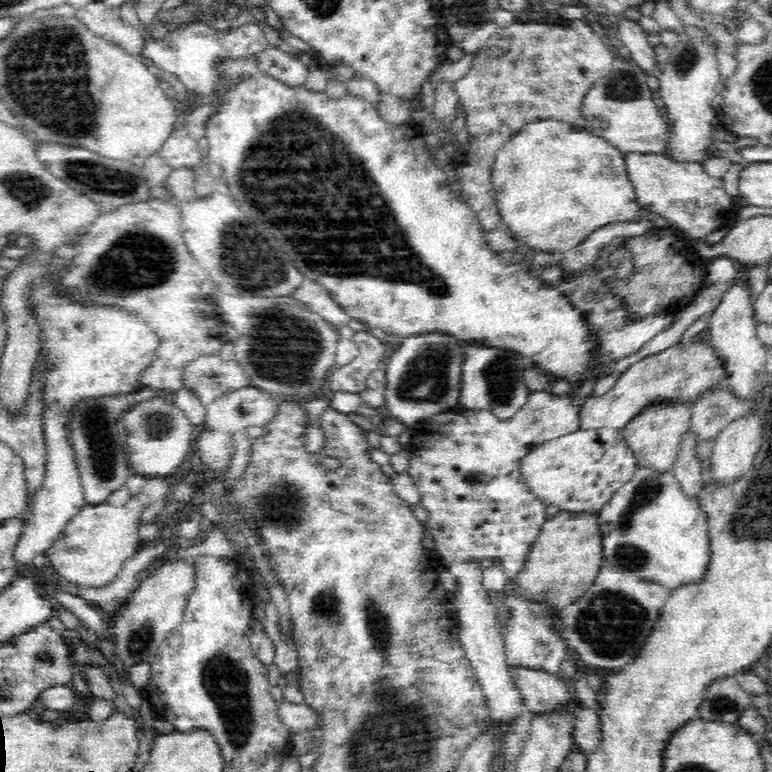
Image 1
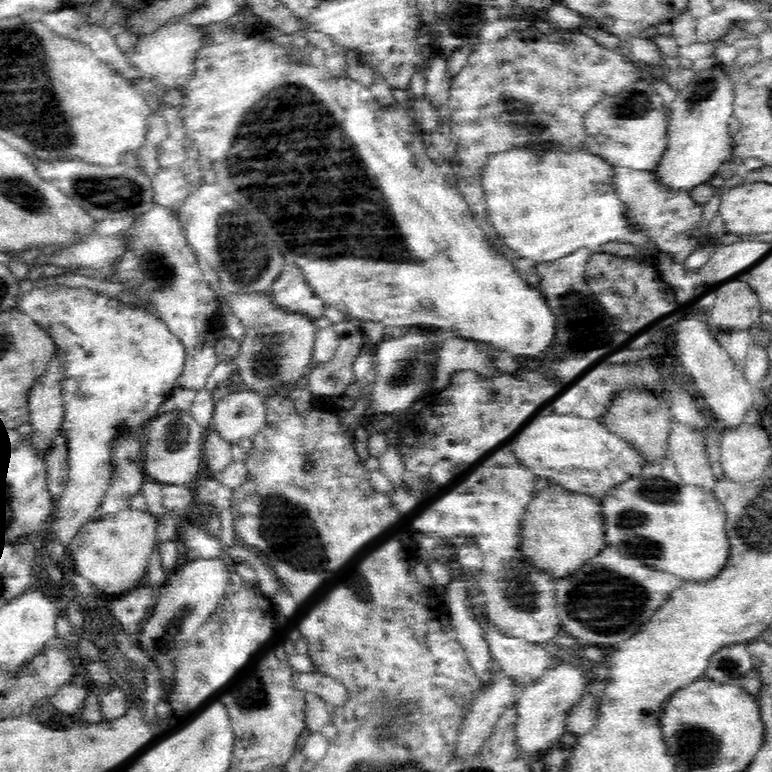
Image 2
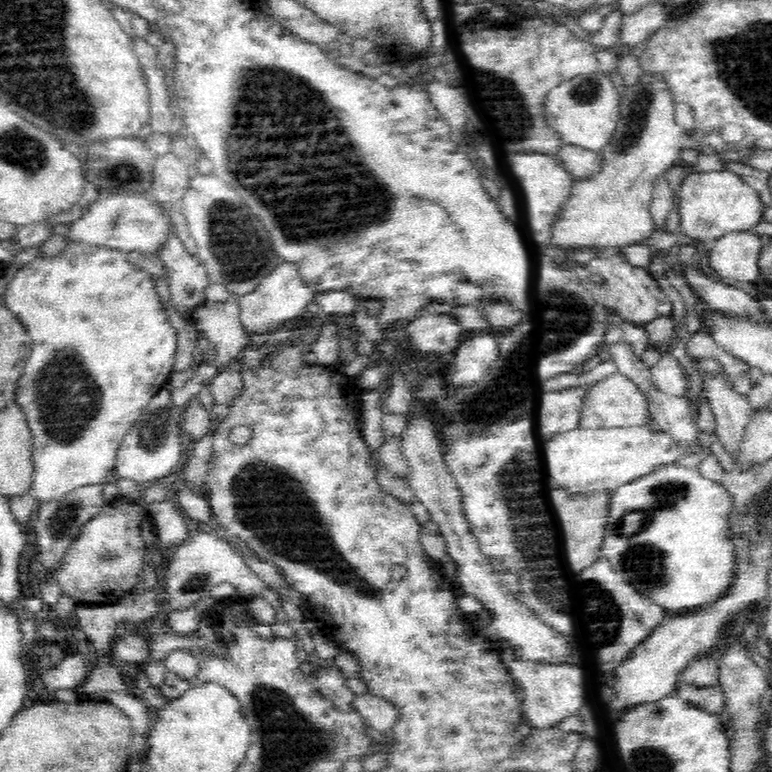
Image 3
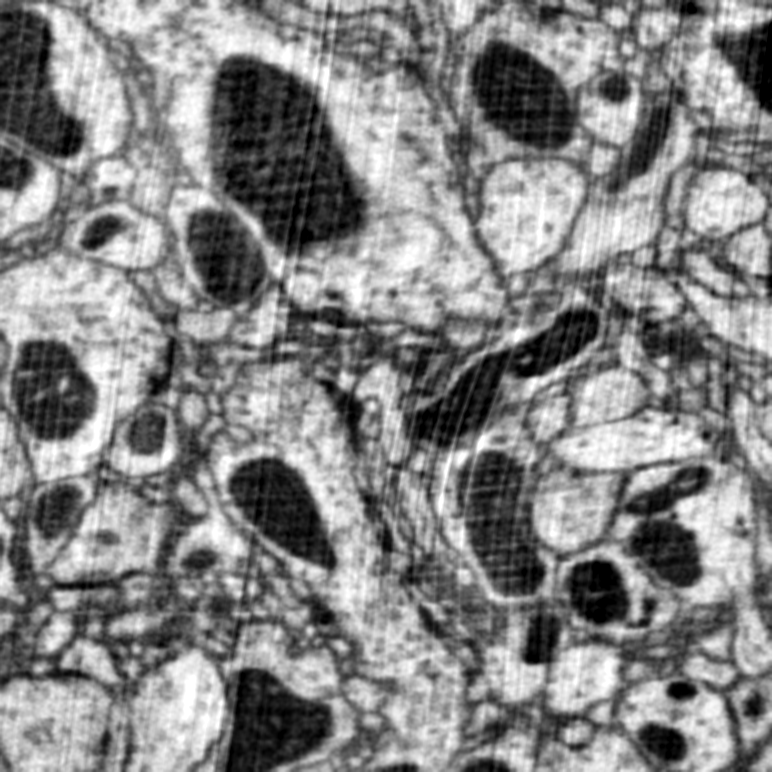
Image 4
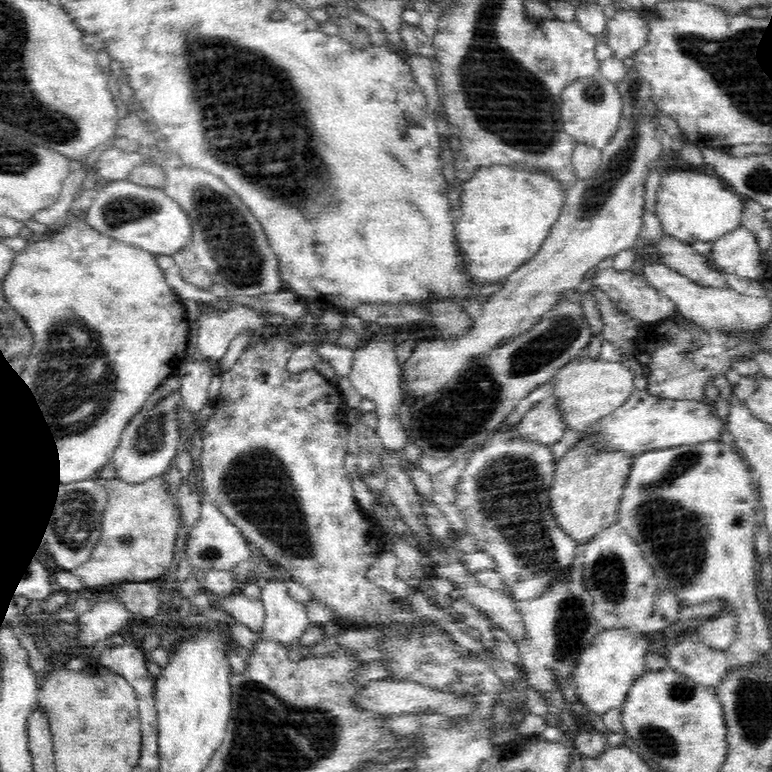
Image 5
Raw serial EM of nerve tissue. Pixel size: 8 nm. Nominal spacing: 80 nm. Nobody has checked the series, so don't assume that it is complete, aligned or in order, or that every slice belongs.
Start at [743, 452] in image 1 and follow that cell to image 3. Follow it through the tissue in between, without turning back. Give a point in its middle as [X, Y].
[767, 431]

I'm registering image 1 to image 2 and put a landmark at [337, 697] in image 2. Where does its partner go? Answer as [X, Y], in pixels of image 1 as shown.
[331, 725]

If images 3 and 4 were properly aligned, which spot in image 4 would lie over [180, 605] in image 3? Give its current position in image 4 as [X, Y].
[170, 590]

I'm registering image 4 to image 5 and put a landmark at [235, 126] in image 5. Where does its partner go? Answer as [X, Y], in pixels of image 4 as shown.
[248, 145]

